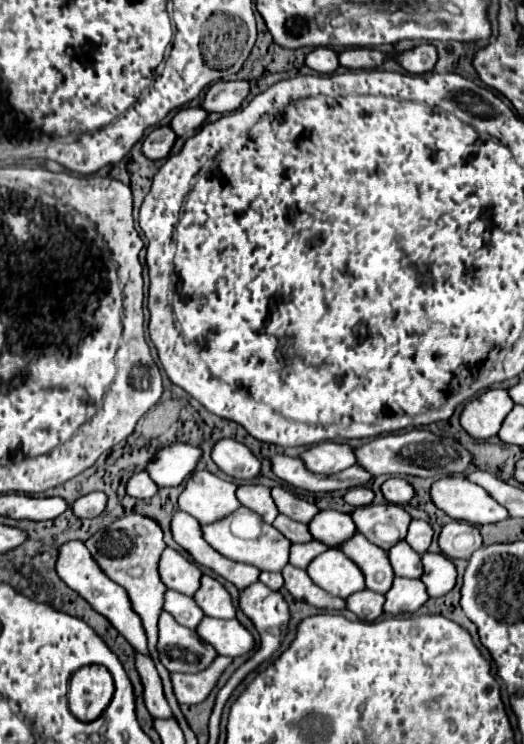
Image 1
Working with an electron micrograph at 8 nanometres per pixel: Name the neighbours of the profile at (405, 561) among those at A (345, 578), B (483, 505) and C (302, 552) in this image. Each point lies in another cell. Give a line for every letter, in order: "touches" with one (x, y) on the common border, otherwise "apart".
A: apart
B: apart
C: apart

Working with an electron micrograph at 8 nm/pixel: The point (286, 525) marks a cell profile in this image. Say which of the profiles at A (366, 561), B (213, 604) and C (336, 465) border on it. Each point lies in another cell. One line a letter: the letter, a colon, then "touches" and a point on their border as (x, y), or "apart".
A: apart
B: apart
C: apart

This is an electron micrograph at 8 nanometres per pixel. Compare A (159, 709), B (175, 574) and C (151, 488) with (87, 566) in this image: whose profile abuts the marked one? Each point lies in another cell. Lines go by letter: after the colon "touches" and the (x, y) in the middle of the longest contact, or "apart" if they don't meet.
A: touches (142, 653)
B: apart
C: apart

